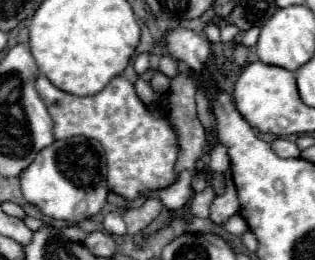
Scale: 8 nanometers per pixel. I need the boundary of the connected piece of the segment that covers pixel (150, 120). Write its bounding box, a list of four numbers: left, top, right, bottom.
[35,76,179,202]

